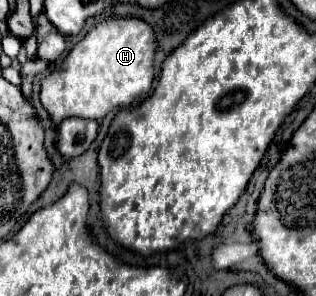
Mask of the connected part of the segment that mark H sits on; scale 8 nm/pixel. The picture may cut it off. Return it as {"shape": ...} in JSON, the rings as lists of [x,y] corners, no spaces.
{"shape":[[[111,16],[109,20],[99,22],[81,42],[77,42],[75,48],[69,52],[69,56],[53,74],[43,78],[41,104],[51,114],[55,124],[71,116],[103,120],[109,112],[115,112],[117,108],[127,108],[149,94],[155,78],[155,68],[153,68],[155,52],[157,52],[157,38],[153,34],[153,28],[145,20],[133,18],[133,16],[127,16],[127,18]]]}

